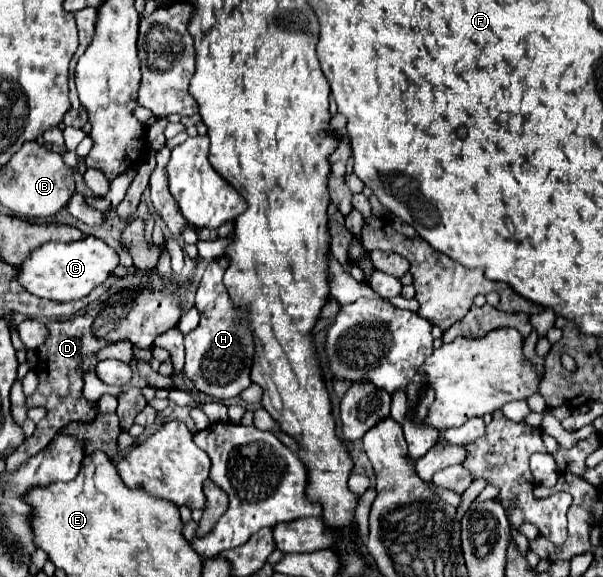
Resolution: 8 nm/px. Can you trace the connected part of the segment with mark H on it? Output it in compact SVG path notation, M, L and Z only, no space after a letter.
M216 258L208 264L196 292L196 308L200 312L200 324L198 328L194 328L190 334L184 336L186 342L184 374L194 382L198 392L216 400L234 398L252 384L250 364L254 354L254 342L242 314L234 310L232 300L222 284L226 268L228 268L226 258Z

